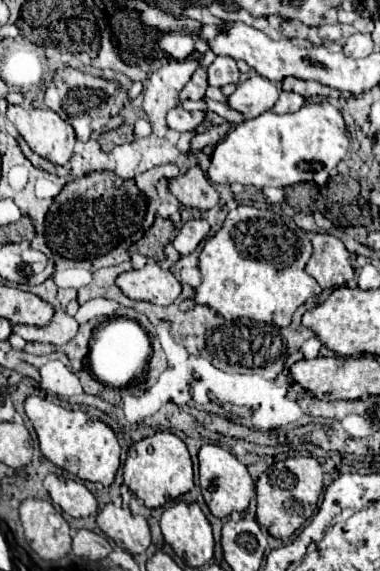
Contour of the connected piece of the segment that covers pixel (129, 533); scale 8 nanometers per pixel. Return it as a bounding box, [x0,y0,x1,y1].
[97,503,151,555]

